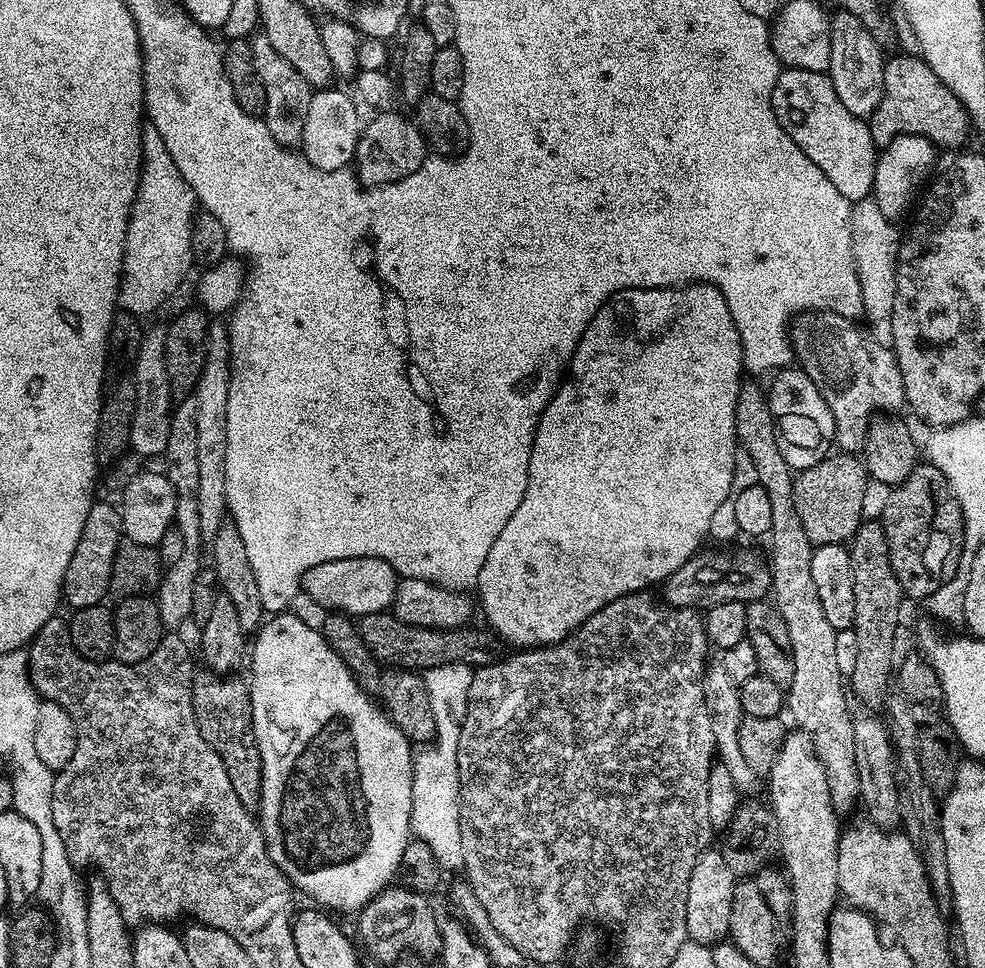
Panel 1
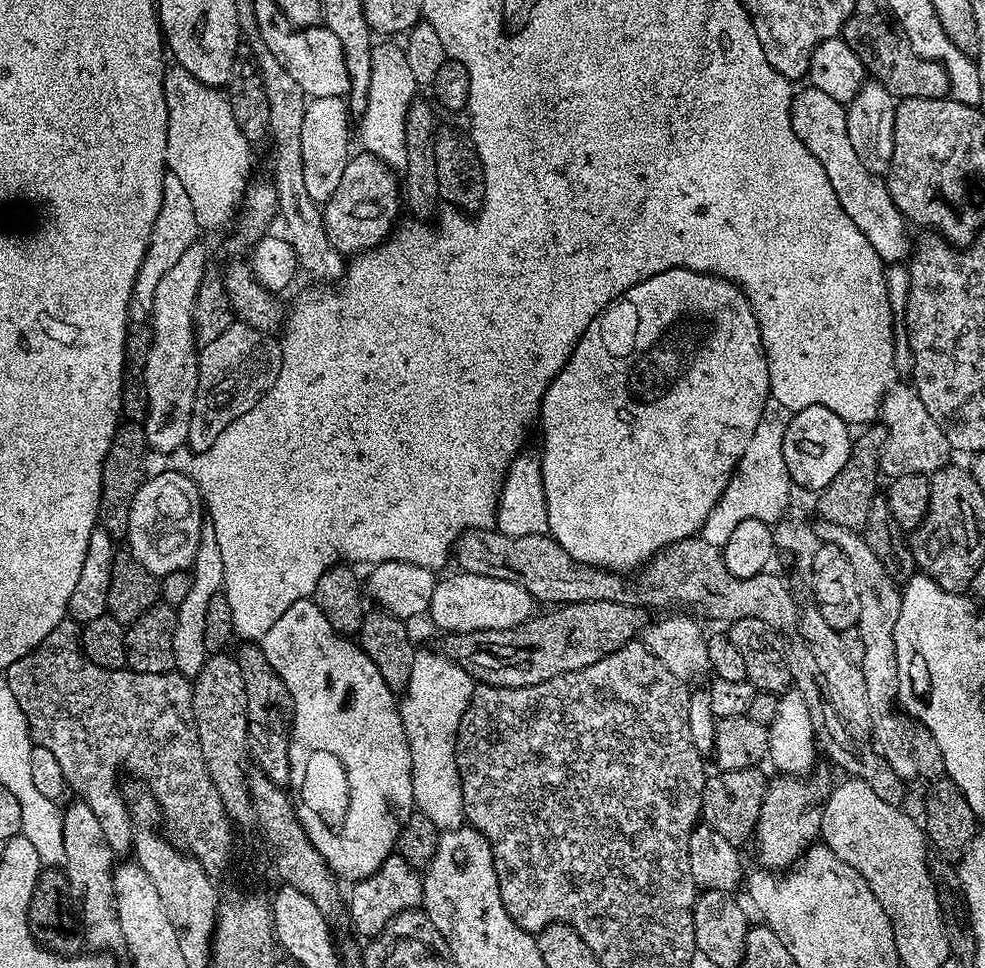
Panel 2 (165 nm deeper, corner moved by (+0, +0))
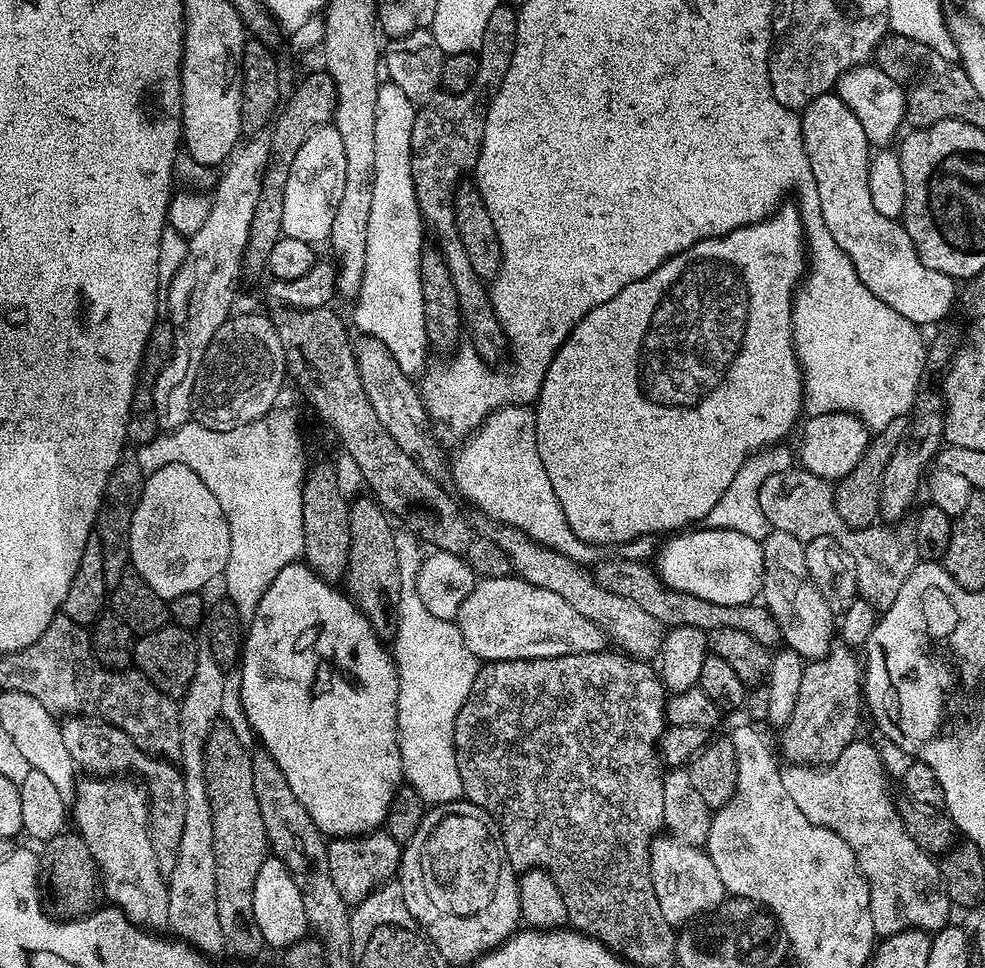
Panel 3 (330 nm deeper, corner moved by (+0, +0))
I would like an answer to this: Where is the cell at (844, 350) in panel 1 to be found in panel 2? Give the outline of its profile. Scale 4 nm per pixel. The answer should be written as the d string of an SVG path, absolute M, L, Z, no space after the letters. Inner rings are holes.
M897 382L888 389L884 400L880 403L879 423L888 431L886 450L880 453L879 471L888 478L918 474L931 477L940 468L949 467L954 450L950 442L946 442L946 434L930 418L926 406L922 406L922 398L918 398L915 388L908 382Z

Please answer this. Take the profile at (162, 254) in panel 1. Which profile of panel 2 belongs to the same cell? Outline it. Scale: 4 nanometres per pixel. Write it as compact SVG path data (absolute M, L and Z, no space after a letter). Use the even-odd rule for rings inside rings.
M165 171L162 206L158 210L158 218L150 234L144 261L132 287L132 299L137 309L140 307L151 310L154 306L154 293L162 283L162 277L176 265L178 258L182 258L182 254L186 254L186 250L190 250L192 244L197 243L196 232L198 233L198 225L194 218L194 206L190 203L190 194L186 194L186 186L182 186L182 182L178 182L178 178L172 172Z

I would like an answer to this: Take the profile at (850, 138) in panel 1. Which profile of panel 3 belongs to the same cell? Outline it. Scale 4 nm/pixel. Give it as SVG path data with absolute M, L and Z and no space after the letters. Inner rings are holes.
M827 92L814 102L810 102L802 109L800 116L804 149L810 162L810 170L814 174L814 182L818 186L818 202L822 202L822 218L826 218L826 230L834 234L834 242L838 242L840 249L848 255L850 262L854 262L854 270L858 270L858 278L870 290L870 294L877 296L890 310L898 310L902 318L911 324L925 326L931 320L947 321L948 311L952 303L958 300L958 284L946 274L938 274L938 270L930 270L930 266L922 266L922 258L918 258L918 250L914 250L914 242L910 234L904 229L903 223L882 218L878 210L874 210L874 201L870 199L870 178L868 177L868 162L870 159L870 145L866 138L866 130L862 130L862 122L842 102L842 98Z

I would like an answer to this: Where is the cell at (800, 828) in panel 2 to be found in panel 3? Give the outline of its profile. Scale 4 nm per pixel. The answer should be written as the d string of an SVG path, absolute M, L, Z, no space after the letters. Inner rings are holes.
M836 642L833 643L832 648L830 649L830 651L828 651L828 653L826 653L821 660L813 660L811 662L805 663L804 665L804 673L802 674L802 683L800 688L798 689L798 703L797 705L794 706L794 714L790 714L790 718L788 719L788 723L783 725L782 731L784 732L781 734L780 736L780 748L779 751L782 753L783 756L783 752L784 751L784 756L785 756L785 761L787 761L788 764L810 764L813 766L823 766L825 764L832 764L834 763L834 761L840 757L840 755L842 754L842 750L846 750L846 746L848 744L851 744L853 740L857 739L858 736L858 732L856 732L856 727L859 726L860 724L860 708L861 708L861 712L862 712L862 664L861 661L858 659L857 653L855 651L853 651L853 649L849 648L847 644L843 643L843 642Z

